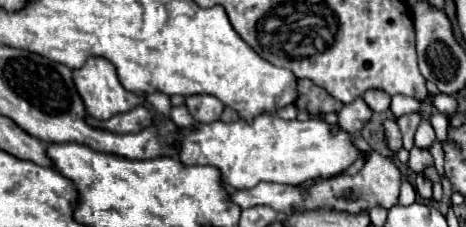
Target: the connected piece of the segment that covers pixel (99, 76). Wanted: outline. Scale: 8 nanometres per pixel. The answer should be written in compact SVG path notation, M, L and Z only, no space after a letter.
M92 56L90 60L86 60L86 64L82 68L72 72L72 78L74 78L74 86L76 86L78 94L82 96L86 112L96 120L108 120L114 114L122 114L122 112L136 108L138 104L144 104L144 100L146 100L140 94L124 90L122 84L118 82L116 68L106 58L100 58L100 56Z

